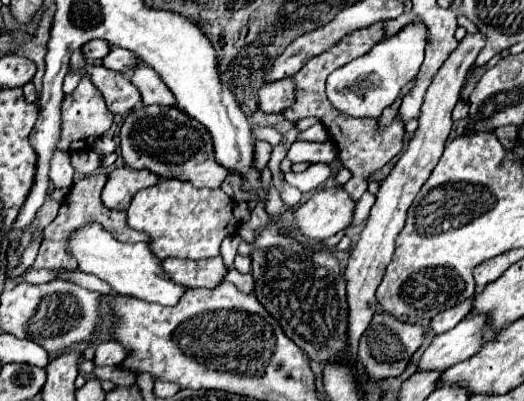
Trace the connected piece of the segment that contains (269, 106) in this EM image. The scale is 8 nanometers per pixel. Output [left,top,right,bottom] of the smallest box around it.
[259,78,295,112]

